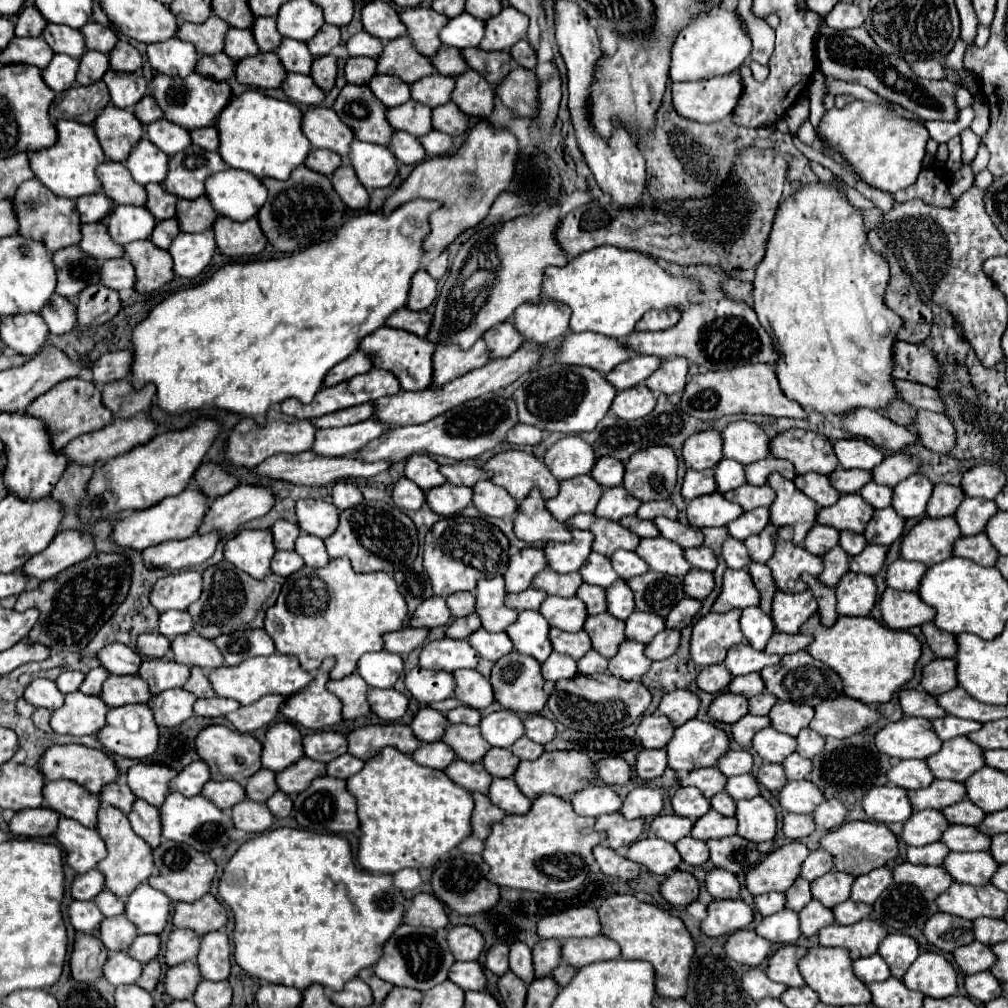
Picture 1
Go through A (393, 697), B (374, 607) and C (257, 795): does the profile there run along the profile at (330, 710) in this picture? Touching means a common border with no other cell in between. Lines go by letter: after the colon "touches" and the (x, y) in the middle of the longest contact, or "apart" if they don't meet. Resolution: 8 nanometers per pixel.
A: apart
B: touches (332, 666)
C: apart

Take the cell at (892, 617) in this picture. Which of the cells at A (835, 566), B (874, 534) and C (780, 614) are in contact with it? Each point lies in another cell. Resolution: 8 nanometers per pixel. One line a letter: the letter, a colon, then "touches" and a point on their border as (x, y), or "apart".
A: apart
B: apart
C: apart

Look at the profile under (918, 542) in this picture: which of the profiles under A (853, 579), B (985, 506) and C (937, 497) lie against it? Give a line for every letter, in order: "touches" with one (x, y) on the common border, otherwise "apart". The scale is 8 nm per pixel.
A: apart
B: touches (957, 525)
C: touches (938, 517)

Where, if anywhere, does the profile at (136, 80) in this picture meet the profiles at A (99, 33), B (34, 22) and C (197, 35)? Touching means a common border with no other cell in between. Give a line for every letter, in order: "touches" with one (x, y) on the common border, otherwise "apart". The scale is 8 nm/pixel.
A: apart
B: apart
C: apart

